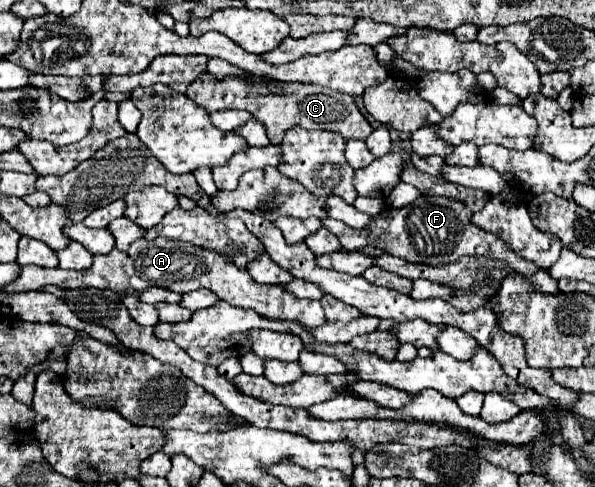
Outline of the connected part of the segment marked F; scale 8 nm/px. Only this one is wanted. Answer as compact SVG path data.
M422 195L406 207L384 209L382 213L374 215L372 223L364 229L352 229L346 223L334 219L324 219L322 223L340 239L346 251L358 251L366 245L372 245L394 257L422 265L446 265L458 261L460 257L490 257L496 261L504 261L512 271L520 275L534 275L534 271L538 271L536 263L516 255L498 235L482 231L472 223L470 217L472 211L460 201Z

